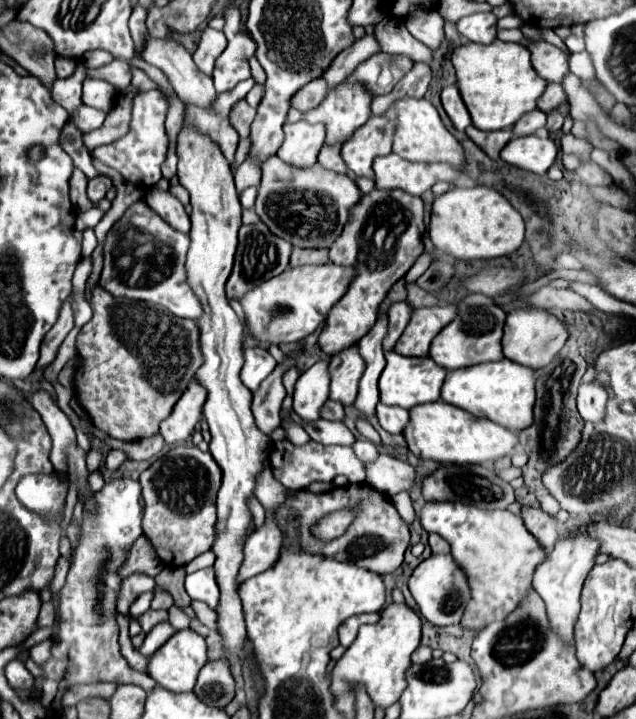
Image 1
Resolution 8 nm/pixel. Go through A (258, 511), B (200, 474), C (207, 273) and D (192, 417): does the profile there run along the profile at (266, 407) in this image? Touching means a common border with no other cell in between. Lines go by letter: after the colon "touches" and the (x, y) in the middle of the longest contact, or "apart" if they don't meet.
A: apart
B: apart
C: touches (254, 418)
D: apart

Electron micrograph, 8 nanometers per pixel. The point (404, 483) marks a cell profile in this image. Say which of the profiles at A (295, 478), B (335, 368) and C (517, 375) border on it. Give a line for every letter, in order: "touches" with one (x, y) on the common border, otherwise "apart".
A: touches (364, 472)
B: apart
C: apart

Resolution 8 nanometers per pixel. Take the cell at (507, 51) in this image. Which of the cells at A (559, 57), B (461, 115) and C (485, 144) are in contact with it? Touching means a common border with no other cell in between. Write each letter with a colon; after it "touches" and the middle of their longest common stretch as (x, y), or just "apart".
A: touches (534, 68)
B: touches (464, 103)
C: touches (490, 130)

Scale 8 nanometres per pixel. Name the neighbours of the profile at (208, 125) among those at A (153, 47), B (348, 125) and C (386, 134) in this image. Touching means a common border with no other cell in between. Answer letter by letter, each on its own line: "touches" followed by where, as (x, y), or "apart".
A: touches (199, 105)
B: apart
C: apart

